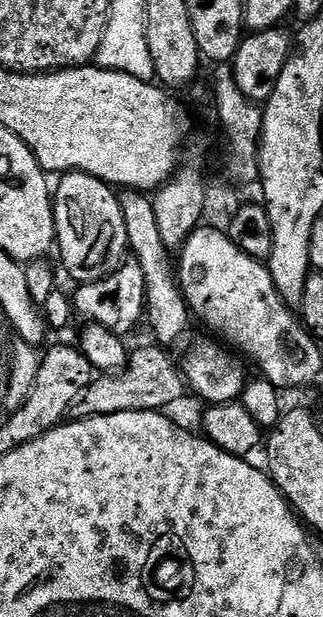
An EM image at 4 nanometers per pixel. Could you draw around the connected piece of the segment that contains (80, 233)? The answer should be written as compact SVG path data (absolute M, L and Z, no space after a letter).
M66 172L59 178L52 194L57 253L62 253L63 268L78 284L96 282L117 270L130 249L119 195L110 183L90 174Z

